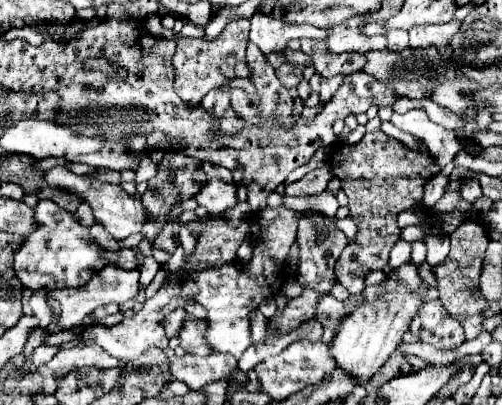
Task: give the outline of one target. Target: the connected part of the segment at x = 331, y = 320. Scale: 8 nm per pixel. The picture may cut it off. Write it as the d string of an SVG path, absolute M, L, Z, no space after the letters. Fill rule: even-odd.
M324 294L316 307L316 318L323 327L338 329L349 310L350 307L343 302Z

